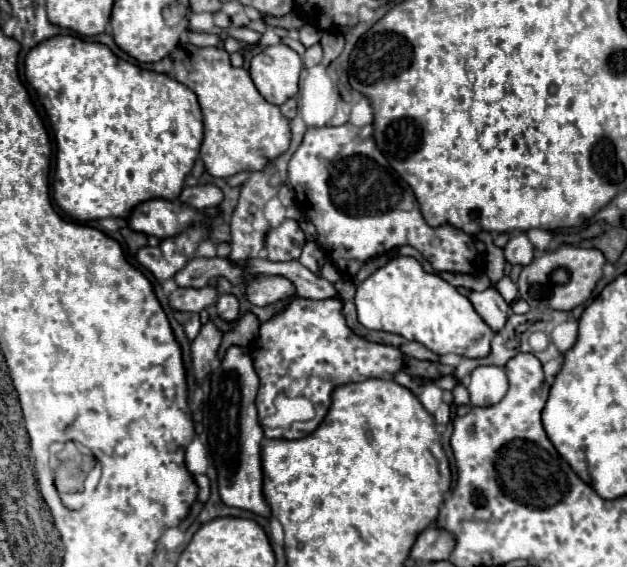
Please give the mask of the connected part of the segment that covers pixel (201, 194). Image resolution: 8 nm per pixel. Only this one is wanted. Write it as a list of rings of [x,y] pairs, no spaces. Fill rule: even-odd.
[[[199,184],[193,188],[183,188],[179,200],[197,210],[205,210],[205,208],[219,206],[223,200],[223,192],[215,184]]]

